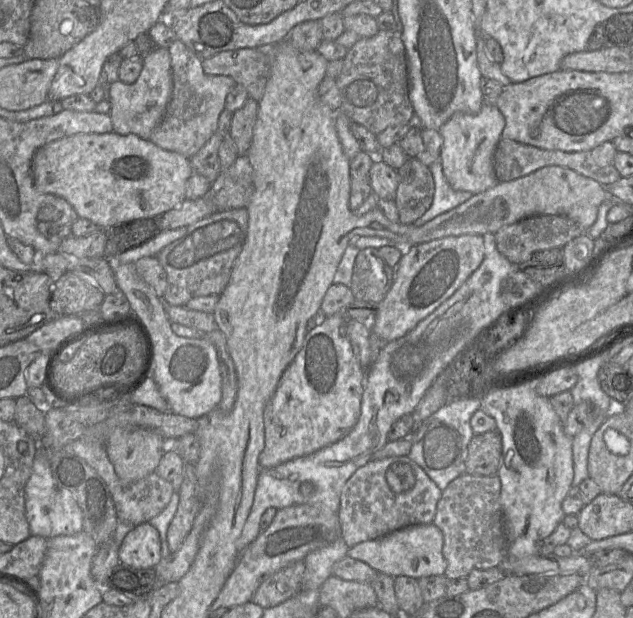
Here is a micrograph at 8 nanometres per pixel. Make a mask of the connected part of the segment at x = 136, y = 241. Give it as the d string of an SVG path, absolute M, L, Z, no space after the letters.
M157 218L138 219L127 223L120 223L103 230L105 230L107 234L107 241L104 250L104 257L107 259L133 247L141 246L159 231L157 226Z

